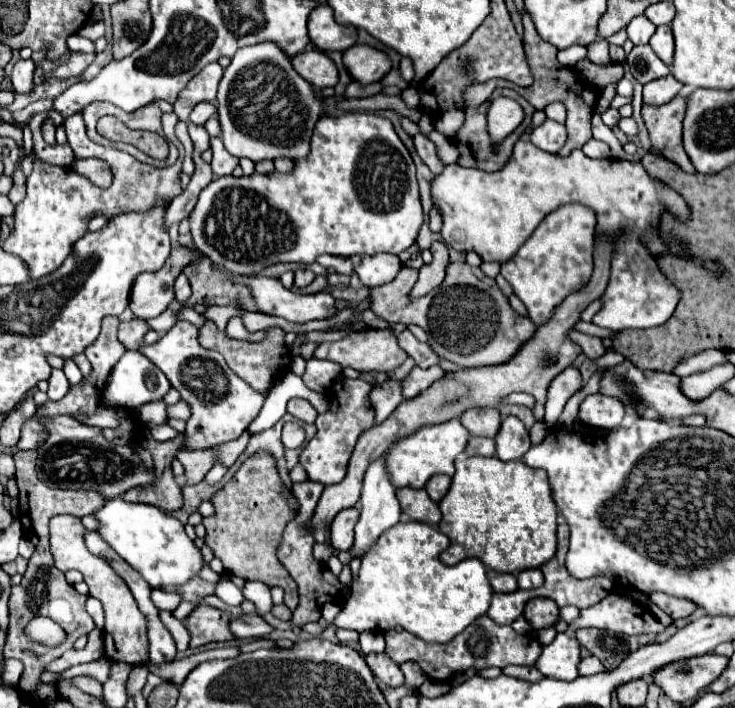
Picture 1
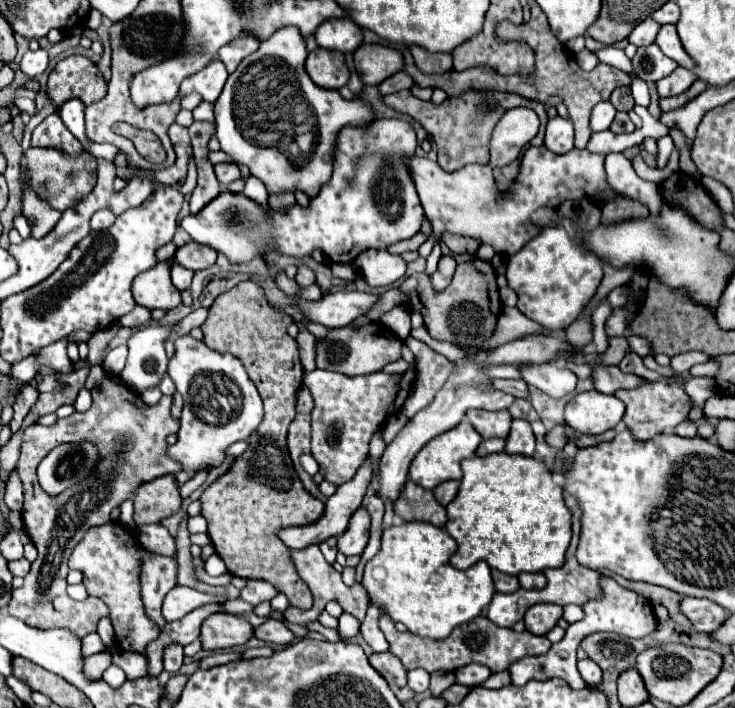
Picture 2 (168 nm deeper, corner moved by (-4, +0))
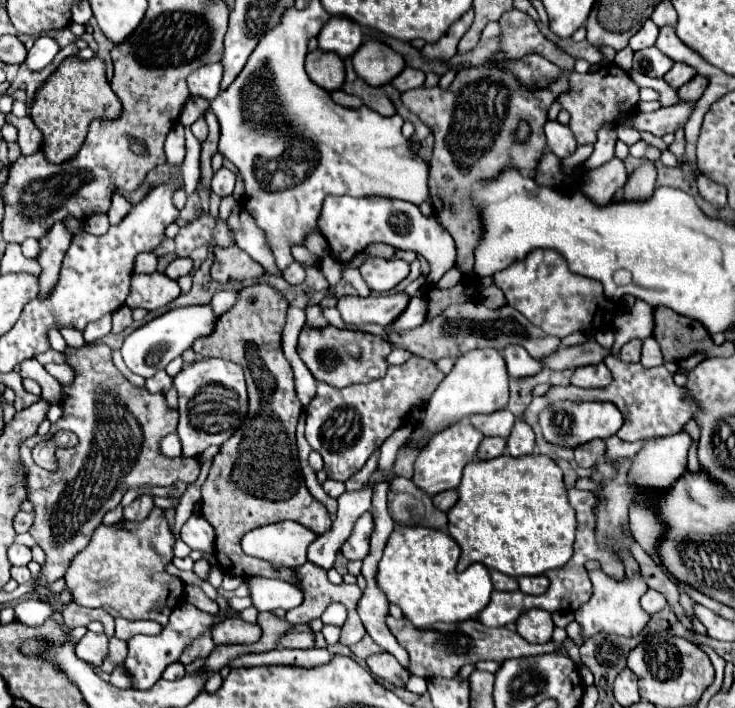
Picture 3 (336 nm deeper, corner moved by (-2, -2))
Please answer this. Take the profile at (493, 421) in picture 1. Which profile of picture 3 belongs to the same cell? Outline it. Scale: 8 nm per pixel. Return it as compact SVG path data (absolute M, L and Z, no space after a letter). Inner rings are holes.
M497 410L493 414L475 414L475 416L469 416L469 422L481 430L485 436L501 436L501 438L507 438L511 428L513 428L513 422L515 422L515 416L509 412L509 410Z

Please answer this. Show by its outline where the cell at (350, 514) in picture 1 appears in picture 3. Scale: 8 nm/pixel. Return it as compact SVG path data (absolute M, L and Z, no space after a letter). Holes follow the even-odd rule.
M365 512L365 514L359 516L351 536L343 544L343 548L341 548L343 556L347 560L363 560L369 552L371 532L373 532L373 516L371 516L371 512Z

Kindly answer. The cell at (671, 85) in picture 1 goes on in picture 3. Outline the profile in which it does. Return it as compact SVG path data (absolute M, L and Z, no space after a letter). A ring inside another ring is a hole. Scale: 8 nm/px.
M677 62L677 64L675 64L663 78L665 78L665 82L667 82L669 86L673 86L673 88L681 88L681 86L687 84L695 74L697 74L695 68L691 68L689 64L681 64L681 62Z

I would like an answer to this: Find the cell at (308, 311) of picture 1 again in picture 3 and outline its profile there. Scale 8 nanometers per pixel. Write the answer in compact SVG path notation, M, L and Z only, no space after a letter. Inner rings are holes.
M395 292L389 296L343 296L337 304L341 318L349 324L373 322L379 326L387 326L395 322L407 308L409 296L405 292Z

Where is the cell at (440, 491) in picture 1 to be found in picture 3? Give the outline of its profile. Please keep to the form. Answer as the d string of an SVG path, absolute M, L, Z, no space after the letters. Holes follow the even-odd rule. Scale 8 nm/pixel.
M445 490L445 492L441 492L441 494L437 494L437 496L433 496L433 504L437 506L437 508L441 508L443 512L447 512L449 508L453 508L453 504L457 502L457 490Z

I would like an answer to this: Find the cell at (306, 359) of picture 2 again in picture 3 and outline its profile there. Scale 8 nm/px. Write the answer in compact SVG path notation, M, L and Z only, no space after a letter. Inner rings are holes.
M309 306L309 308L307 308L307 324L309 324L311 328L327 326L327 324L329 324L329 322L325 320L325 316L323 316L321 306Z

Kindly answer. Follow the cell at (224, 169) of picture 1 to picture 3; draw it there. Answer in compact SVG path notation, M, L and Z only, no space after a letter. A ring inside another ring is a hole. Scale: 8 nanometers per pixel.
M221 168L215 176L213 176L213 180L211 180L211 190L217 194L217 196L231 196L233 194L233 188L235 188L235 182L237 182L237 178L235 178L235 174L231 172L231 170L227 170L227 168Z

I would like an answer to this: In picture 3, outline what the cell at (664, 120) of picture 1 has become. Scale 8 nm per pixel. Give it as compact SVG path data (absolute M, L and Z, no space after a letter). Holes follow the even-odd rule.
M697 74L693 80L689 80L689 84L683 84L683 86L679 88L681 100L699 100L699 98L703 96L707 84L709 84L707 78L701 76L701 74Z

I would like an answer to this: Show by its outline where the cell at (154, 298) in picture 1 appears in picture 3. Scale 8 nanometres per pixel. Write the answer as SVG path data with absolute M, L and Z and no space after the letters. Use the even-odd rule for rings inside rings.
M161 272L153 274L133 274L131 290L125 300L129 308L145 308L145 310L157 310L171 300L175 300L181 294L179 284L175 280L169 280L169 276Z

